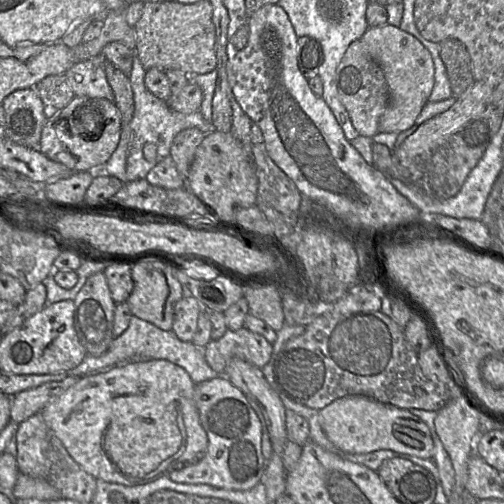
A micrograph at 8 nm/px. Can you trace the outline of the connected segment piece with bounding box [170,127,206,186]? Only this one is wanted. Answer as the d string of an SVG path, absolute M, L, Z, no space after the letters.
M193 127L180 131L173 139L170 148L170 156L172 157L178 172L185 179L185 186L196 149L201 144L205 135L206 133Z

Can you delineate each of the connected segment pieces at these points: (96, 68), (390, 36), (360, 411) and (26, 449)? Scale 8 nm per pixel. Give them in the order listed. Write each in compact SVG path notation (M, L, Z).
M100 55L80 61L65 72L75 96L114 100L113 91L106 78L105 62L108 61Z
M389 24L369 27L360 41L382 68L389 89L390 101L379 120L378 132L400 133L409 129L429 101L433 89L434 64L429 51L414 36Z
M353 395L338 398L319 412L320 424L327 438L345 452L366 454L387 449L434 460L435 446L427 424L408 409Z
M38 413L22 421L15 434L16 462L20 474L41 478L59 490L62 499L91 503L96 479L85 472L70 456L62 442Z

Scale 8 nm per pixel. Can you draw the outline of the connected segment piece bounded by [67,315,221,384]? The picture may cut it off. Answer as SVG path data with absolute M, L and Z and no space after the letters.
M134 315L131 317L127 329L120 336L113 339L107 352L99 357L86 355L77 367L67 371L67 373L76 377L82 377L103 372L122 364L157 359L167 360L180 366L189 374L195 384L221 376L208 365L203 349L197 347L192 342L180 340L172 330L164 331Z

